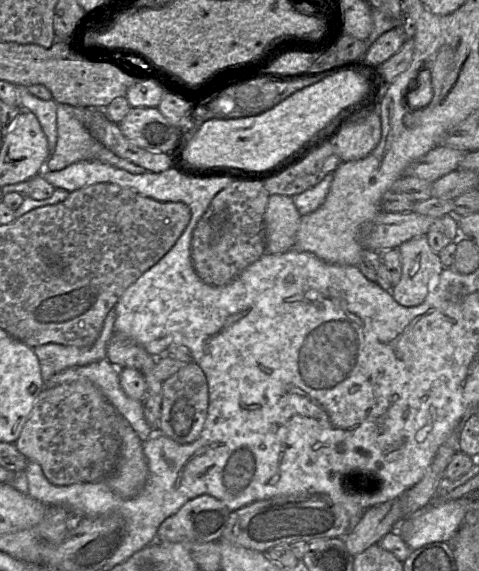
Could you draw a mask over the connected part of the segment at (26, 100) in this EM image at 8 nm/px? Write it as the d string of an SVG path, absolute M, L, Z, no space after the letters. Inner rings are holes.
M17 86L18 98L22 110L29 110L36 115L43 132L45 133L50 150L50 156L57 143L57 108L54 100L42 100L27 90L28 86Z

